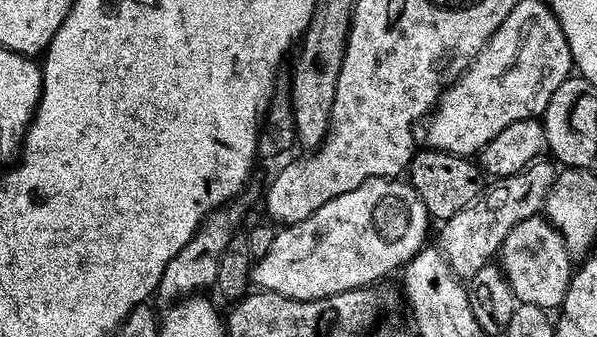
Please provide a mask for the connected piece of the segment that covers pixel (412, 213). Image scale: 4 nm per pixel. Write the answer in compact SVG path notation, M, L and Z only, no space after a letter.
M391 177L366 179L362 187L330 199L314 215L302 219L302 223L285 225L275 234L269 251L257 260L252 267L250 281L257 290L286 295L299 301L321 301L342 291L363 289L371 286L372 281L384 281L387 271L403 266L411 260L429 240L428 224L430 218L422 199L407 180Z

